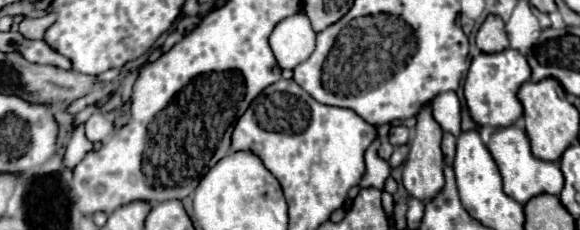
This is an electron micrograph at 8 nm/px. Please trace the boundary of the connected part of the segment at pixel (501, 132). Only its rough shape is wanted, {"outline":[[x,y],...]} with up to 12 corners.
{"outline":[[516,126],[494,130],[488,150],[506,196],[526,204],[560,194],[558,164],[534,158]]}

